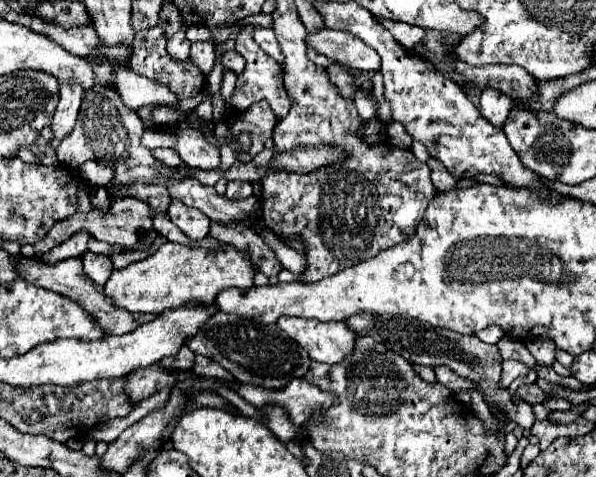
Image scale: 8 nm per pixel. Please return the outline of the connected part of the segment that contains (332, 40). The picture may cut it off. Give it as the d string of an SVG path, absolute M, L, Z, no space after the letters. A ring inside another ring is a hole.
M323 28L307 34L307 44L313 46L319 54L329 56L333 62L345 68L365 72L379 70L379 54L357 36L351 36L349 32Z

